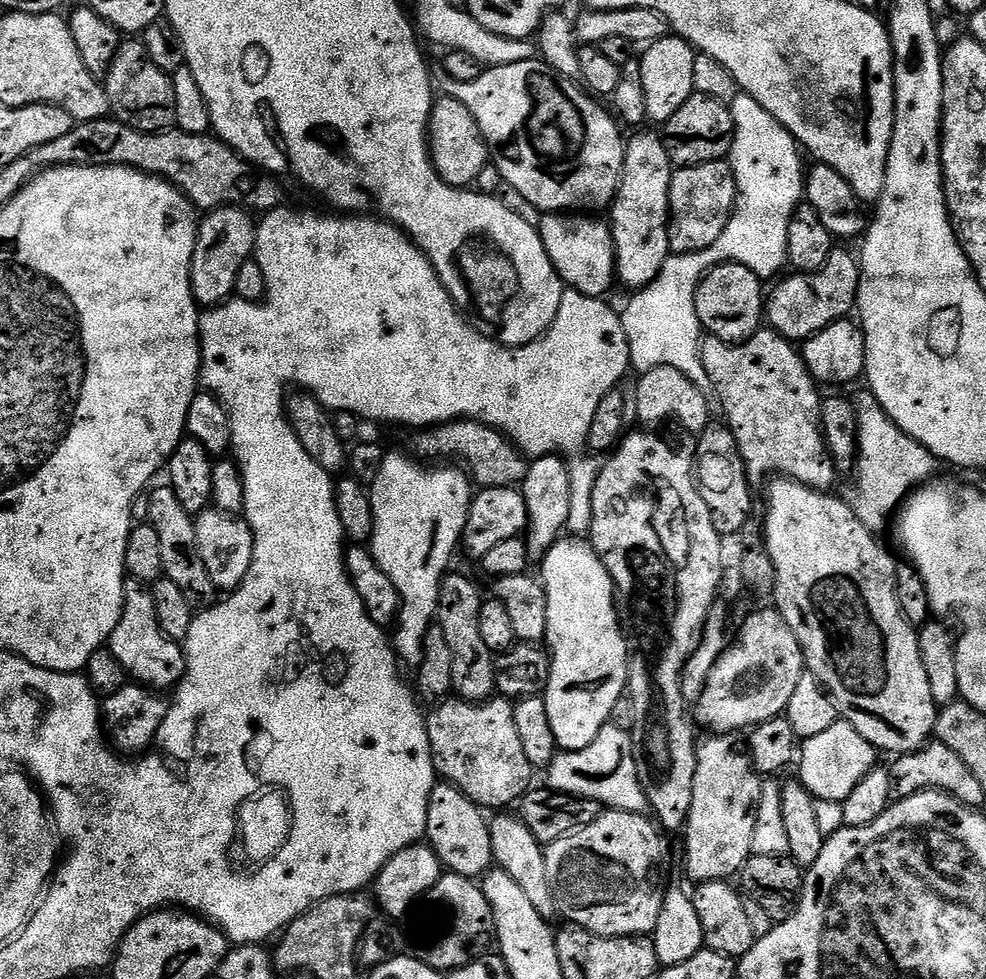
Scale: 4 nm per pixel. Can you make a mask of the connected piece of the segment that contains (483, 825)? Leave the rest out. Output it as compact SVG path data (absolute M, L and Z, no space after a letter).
M440 782L430 794L428 807L427 843L436 851L441 865L449 872L480 878L493 867L492 839L485 813L462 790Z

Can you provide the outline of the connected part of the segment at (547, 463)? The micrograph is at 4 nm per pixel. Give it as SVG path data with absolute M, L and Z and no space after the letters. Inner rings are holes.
M537 456L529 463L528 472L522 481L526 514L528 515L526 543L529 561L543 561L544 555L551 550L557 540L565 535L566 529L569 527L568 519L572 505L571 477L569 461L563 456Z

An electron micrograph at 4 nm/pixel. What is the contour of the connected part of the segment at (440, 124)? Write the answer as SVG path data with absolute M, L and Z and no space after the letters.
M449 96L437 99L433 103L432 113L428 119L428 142L432 167L451 188L471 185L468 183L479 178L484 163L487 165L490 160L488 143L474 122L474 114L470 114L470 110L462 106L462 102Z

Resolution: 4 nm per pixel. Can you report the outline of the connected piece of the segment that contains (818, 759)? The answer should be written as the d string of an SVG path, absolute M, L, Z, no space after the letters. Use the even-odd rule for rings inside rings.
M837 722L834 726L830 726L826 734L817 734L812 740L803 741L802 760L803 756L804 765L798 773L803 784L821 801L840 802L850 794L854 786L858 786L858 782L868 773L869 767L877 763L878 752L860 739L858 733L853 732L851 724Z

